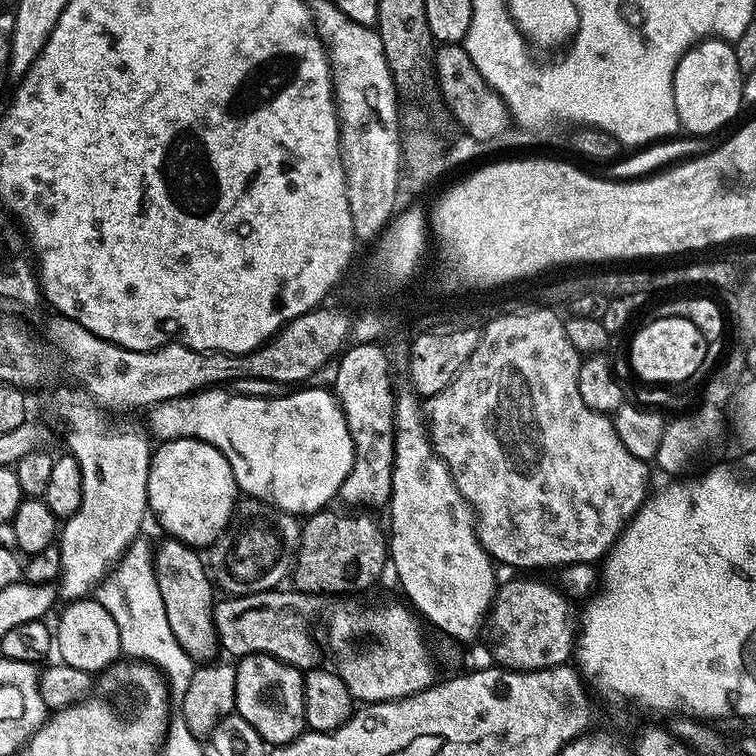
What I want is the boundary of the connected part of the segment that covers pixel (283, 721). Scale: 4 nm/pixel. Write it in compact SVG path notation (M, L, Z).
M254 654L239 657L236 667L235 713L254 726L268 746L289 744L305 731L304 672L273 656Z

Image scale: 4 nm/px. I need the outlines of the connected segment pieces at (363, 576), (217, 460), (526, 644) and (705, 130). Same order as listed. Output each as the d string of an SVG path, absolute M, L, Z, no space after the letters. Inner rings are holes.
M344 510L348 512L313 512L303 521L300 533L300 552L296 556L294 569L295 587L309 594L320 592L348 592L344 594L360 594L363 588L368 588L384 572L384 564L390 560L390 544L386 532L376 525L372 516L367 516L364 510Z
M194 438L166 440L155 445L148 475L148 507L151 515L156 515L157 522L168 531L165 533L169 537L181 540L197 550L207 549L228 529L237 503L238 489L234 470L230 470L230 462L226 462L224 455L214 445Z
M512 580L509 584L499 585L490 610L490 628L492 624L496 631L496 645L492 652L499 667L533 672L543 668L558 668L573 659L578 643L578 616L576 624L572 600L563 594L540 580Z
M705 38L693 44L676 63L672 97L685 133L708 138L711 132L726 127L744 104L744 76L738 66L735 47L719 38Z

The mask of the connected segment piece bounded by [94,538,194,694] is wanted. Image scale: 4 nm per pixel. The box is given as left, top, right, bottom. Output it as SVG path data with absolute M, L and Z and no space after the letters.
M144 538L135 540L107 579L97 587L94 596L117 623L118 634L121 636L121 653L133 661L155 666L168 688L173 693L183 694L190 686L194 661L166 618L166 606L162 602L152 565L153 555L151 543L148 545Z

